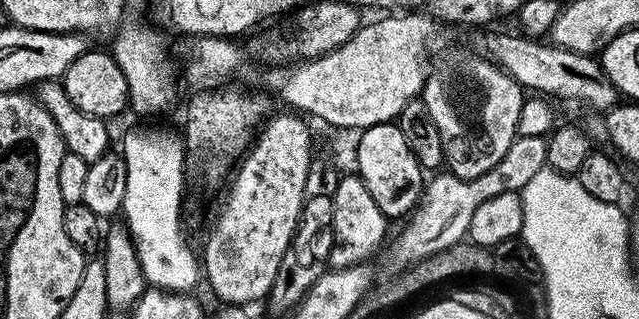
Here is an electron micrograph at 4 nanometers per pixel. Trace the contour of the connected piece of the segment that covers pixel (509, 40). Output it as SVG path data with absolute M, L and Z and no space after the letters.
M504 32L490 34L484 40L485 50L483 51L520 83L523 89L544 96L584 102L596 109L593 110L596 112L605 112L617 105L620 95L612 82L608 80L607 74L603 72L599 59L593 55L552 47L549 43L522 34L517 35Z

